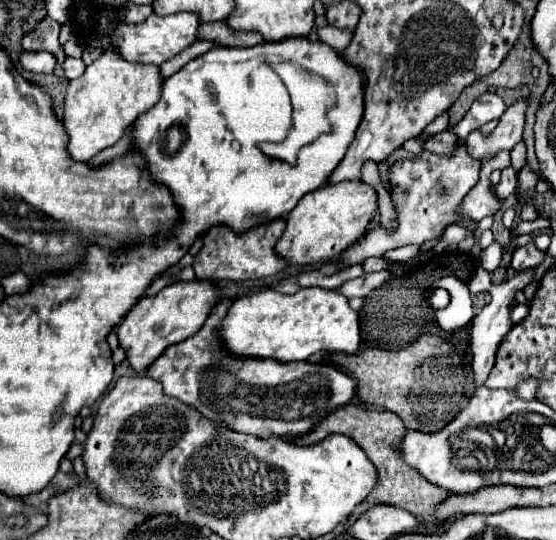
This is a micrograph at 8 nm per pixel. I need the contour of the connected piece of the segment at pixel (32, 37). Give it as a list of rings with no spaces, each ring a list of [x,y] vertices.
[[[45,16],[31,32],[27,32],[23,36],[21,44],[25,50],[47,50],[54,54],[58,59],[54,74],[59,78],[65,78],[62,64],[66,55],[59,44],[59,30],[61,30],[61,24],[49,16]]]

